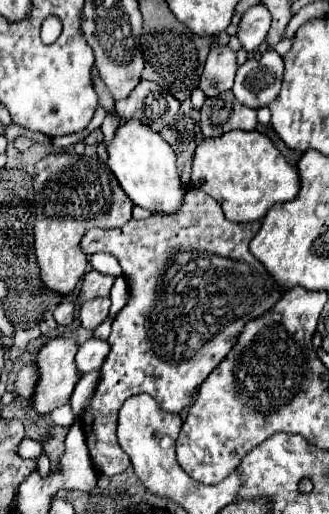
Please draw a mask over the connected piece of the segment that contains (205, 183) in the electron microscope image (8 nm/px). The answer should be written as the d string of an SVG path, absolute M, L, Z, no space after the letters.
M232 131L216 139L204 139L196 147L192 187L214 197L228 219L248 223L262 219L272 205L292 201L300 193L300 177L266 135L260 131Z

